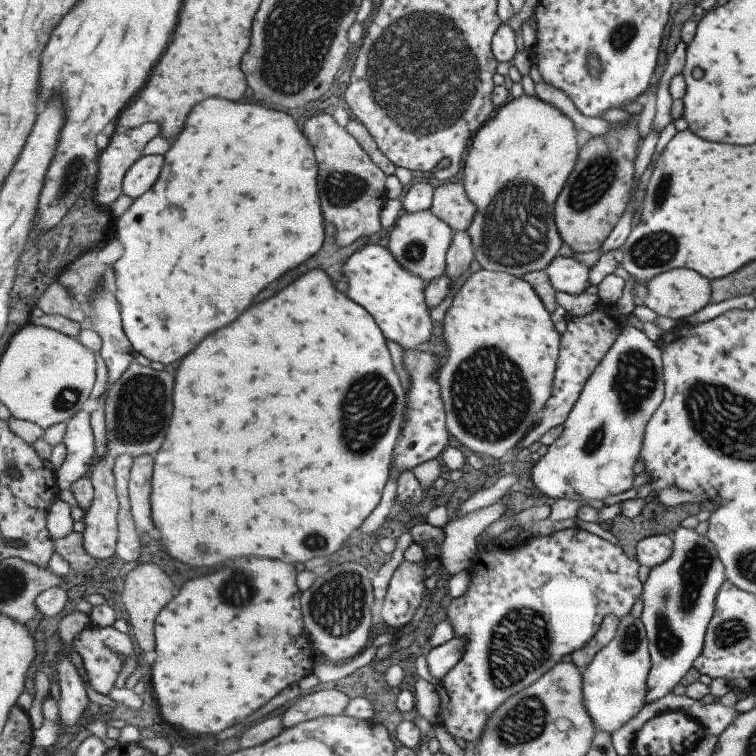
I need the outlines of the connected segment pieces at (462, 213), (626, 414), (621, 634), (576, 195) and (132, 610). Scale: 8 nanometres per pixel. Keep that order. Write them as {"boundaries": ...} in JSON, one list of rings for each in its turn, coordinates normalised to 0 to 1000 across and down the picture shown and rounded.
{"boundaries":[[[[597,241],[577,249],[570,278],[586,291],[590,291],[603,306],[619,306],[630,288],[631,271],[620,262],[614,243]]],[[[829,429],[821,437],[815,454],[807,460],[792,484],[772,511],[767,528],[747,557],[741,577],[725,591],[725,597],[702,620],[709,651],[725,657],[755,661],[799,661],[821,653],[837,643],[837,616],[847,607],[857,558],[868,548],[881,525],[877,462],[861,450],[851,437]]],[[[836,811],[820,820],[813,844],[788,865],[786,874],[771,889],[772,925],[790,963],[811,971],[843,947],[854,933],[856,894],[861,889],[861,865],[856,832]]],[[[844,144],[833,146],[835,156],[831,160],[807,164],[808,169],[802,176],[771,184],[761,225],[735,267],[735,295],[741,311],[746,320],[757,328],[759,336],[769,337],[792,332],[819,296],[825,280],[831,278],[835,254],[840,251],[837,249],[840,246],[840,212],[845,209],[845,188],[848,188],[848,177],[845,177],[845,167],[843,167],[843,155],[847,149]]],[[[184,745],[168,762],[161,786],[161,799],[169,812],[172,837],[181,856],[192,862],[205,860],[205,817],[231,791],[229,767],[208,746]]]]}

